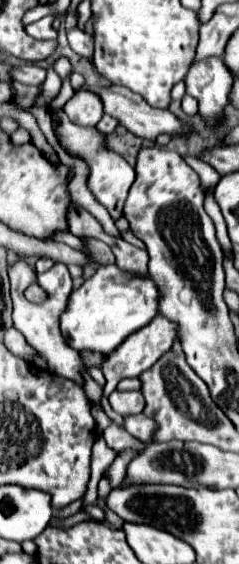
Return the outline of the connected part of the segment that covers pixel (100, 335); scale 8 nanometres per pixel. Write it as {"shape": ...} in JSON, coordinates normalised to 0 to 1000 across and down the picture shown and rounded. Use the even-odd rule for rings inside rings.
{"shape":[[[481,468],[423,472],[381,493],[289,521],[280,546],[247,564],[255,592],[322,624],[372,621],[448,631],[540,592],[598,582],[657,560],[657,539],[665,521],[632,493],[556,493],[531,482],[506,482]]]}

